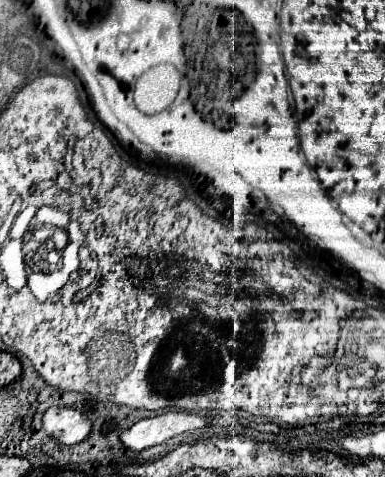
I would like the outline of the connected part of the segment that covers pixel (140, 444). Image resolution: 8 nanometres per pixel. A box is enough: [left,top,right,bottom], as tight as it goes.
[119,411,207,451]

